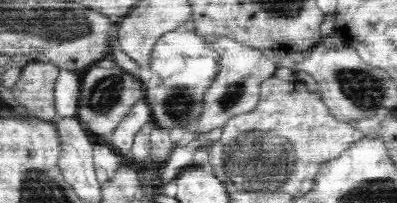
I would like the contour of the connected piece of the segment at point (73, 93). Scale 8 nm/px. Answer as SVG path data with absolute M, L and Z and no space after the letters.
M60 69L54 85L54 109L57 117L75 117L80 96L79 77L75 71Z

